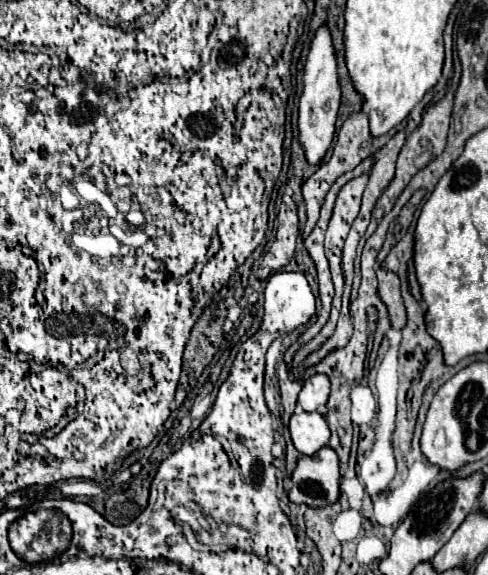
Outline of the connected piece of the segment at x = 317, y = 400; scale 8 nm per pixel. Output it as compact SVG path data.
M316 373L304 383L298 395L298 405L304 411L316 411L318 407L326 405L328 393L330 393L330 379L324 373Z

